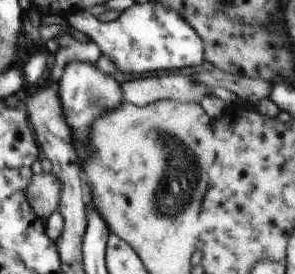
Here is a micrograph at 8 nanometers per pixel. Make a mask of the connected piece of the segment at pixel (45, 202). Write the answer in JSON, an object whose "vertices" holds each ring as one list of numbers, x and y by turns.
{"vertices":[[43,171,32,180,31,187,27,189,27,199,32,209,46,219,59,209,62,191,63,183,60,179,51,172]]}

